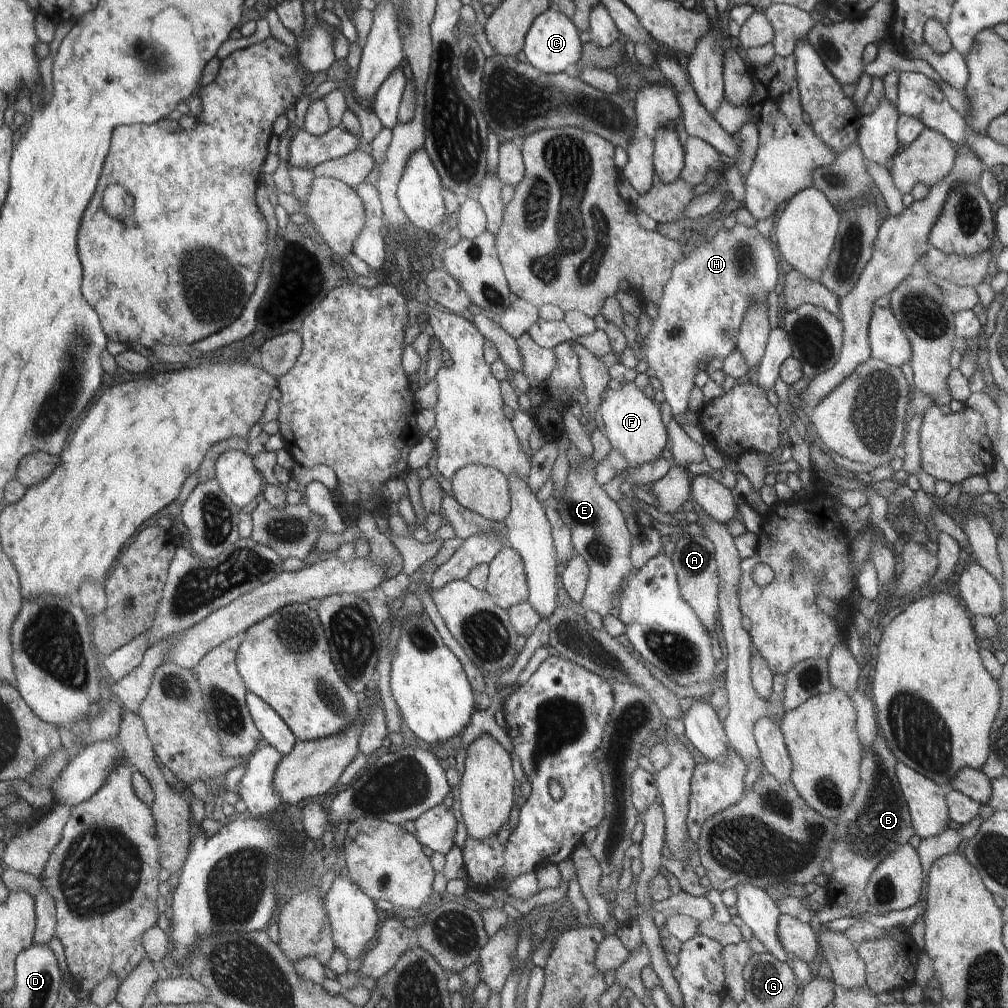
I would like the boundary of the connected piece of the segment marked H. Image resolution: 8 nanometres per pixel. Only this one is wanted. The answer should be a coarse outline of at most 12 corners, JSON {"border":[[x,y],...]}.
{"border":[[755,227],[691,240],[640,357],[674,417],[705,363],[768,308],[778,260]]}

